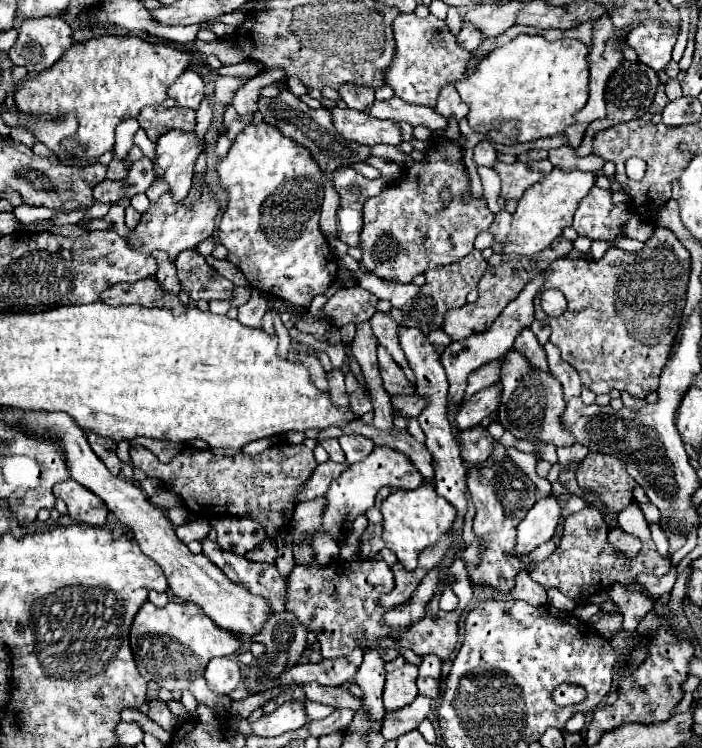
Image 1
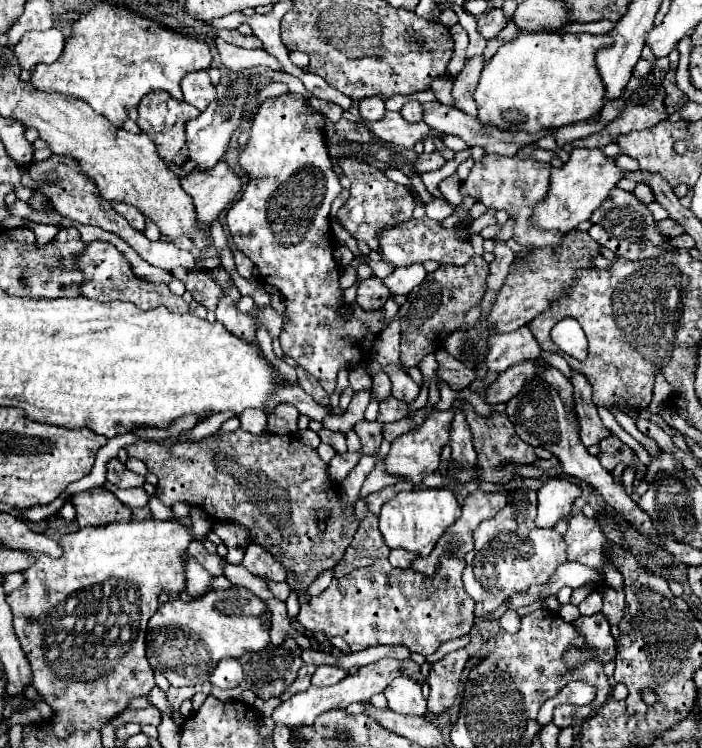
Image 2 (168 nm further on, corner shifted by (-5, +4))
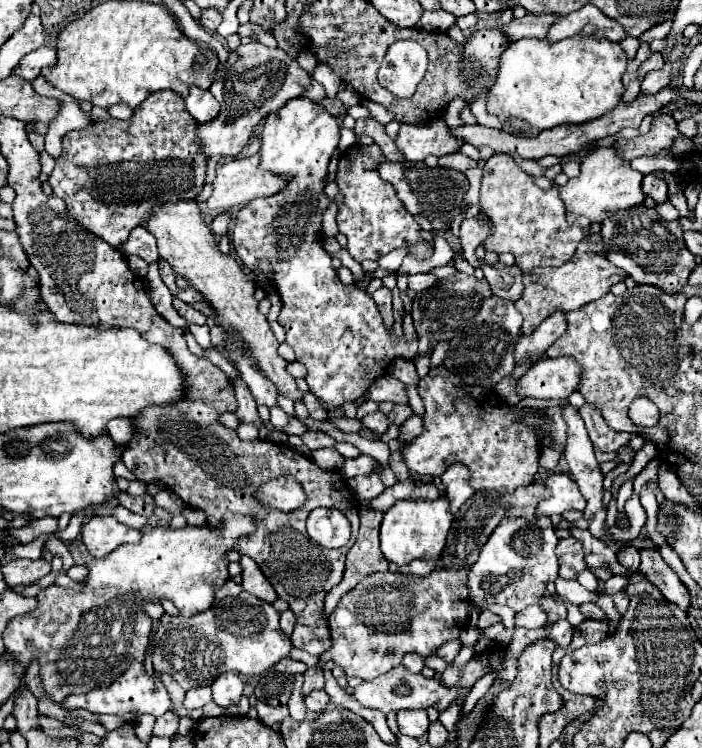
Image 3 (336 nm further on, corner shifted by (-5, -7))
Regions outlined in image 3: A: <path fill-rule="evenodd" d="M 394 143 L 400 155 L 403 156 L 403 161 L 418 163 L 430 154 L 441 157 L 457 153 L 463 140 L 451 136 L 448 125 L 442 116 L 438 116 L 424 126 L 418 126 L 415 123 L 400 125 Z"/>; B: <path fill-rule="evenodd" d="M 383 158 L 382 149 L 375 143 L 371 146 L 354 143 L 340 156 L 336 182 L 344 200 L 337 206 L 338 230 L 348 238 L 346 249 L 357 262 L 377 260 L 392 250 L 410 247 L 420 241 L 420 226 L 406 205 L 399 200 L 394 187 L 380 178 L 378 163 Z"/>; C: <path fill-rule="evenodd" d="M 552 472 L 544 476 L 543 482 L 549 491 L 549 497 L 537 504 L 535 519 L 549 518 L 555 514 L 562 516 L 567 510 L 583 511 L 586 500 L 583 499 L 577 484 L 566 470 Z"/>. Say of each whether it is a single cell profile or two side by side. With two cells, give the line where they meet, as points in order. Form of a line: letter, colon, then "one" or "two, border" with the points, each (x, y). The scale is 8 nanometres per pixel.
A: one
B: one
C: one

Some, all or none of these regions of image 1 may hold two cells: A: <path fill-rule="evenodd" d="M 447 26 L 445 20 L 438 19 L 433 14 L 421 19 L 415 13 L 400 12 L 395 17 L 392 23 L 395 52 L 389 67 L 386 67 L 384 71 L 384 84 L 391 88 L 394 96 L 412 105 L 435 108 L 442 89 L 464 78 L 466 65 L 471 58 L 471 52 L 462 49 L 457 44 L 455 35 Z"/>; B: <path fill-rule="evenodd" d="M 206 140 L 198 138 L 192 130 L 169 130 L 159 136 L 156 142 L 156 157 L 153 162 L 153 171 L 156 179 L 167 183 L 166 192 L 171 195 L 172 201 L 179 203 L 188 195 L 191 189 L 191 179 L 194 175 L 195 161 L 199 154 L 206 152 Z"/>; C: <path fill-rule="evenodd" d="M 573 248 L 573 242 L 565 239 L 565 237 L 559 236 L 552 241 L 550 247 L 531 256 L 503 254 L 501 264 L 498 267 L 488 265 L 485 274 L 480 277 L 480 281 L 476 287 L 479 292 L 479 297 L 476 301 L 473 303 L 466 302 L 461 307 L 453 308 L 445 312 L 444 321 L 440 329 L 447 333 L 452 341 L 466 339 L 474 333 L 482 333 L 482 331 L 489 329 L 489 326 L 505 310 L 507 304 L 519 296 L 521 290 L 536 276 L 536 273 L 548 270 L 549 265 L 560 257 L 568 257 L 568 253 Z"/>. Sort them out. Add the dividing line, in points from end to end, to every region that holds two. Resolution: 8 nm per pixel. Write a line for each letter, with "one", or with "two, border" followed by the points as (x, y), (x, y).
A: one
B: one
C: one

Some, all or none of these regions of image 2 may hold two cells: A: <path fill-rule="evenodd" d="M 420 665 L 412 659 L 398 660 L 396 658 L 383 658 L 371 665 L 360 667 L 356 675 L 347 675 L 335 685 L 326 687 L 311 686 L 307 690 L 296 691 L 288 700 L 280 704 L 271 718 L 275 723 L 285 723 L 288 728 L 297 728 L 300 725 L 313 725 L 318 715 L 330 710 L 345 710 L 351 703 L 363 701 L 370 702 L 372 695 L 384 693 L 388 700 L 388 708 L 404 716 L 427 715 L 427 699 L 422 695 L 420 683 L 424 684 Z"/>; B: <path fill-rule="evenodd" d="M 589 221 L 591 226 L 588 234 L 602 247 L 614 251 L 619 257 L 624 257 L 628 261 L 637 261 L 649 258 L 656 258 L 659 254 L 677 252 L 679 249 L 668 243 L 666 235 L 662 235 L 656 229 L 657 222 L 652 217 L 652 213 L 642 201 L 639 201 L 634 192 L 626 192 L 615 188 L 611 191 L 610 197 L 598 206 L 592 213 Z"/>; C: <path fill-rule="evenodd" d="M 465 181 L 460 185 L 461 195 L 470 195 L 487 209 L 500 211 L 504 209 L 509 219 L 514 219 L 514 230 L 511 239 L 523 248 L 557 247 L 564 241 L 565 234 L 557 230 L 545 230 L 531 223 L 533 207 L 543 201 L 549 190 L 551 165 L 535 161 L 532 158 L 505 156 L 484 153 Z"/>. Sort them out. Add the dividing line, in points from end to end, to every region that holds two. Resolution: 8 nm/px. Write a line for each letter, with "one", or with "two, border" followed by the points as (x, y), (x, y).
A: two, border (419, 684), (407, 676), (397, 676), (383, 692)
B: one
C: one

